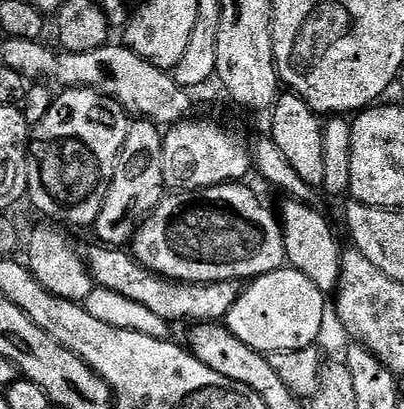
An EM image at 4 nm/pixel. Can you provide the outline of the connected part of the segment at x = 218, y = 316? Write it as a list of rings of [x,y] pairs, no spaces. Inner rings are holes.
[[[98,242],[92,245],[92,248],[82,249],[81,252],[92,281],[98,287],[113,290],[145,306],[145,310],[157,314],[161,322],[195,320],[196,325],[201,325],[226,321],[229,310],[233,310],[233,302],[237,302],[245,287],[242,280],[218,280],[208,284],[186,284],[183,280],[171,280],[167,276],[150,272],[130,251],[104,246]]]

